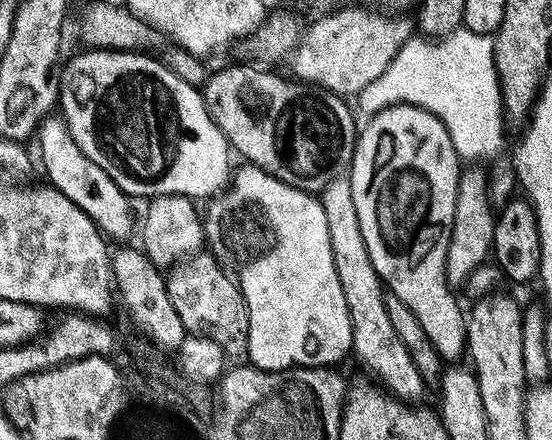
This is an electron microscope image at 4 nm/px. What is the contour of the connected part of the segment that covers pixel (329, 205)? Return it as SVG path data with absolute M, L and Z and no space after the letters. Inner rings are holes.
M341 177L330 181L318 198L322 213L326 213L326 229L330 233L330 253L334 253L334 269L338 269L338 281L346 296L346 309L350 309L352 326L352 351L360 358L360 363L369 371L371 378L385 391L405 401L420 401L426 392L426 385L406 353L406 345L398 338L398 333L386 313L386 284L380 279L370 252L366 250L366 240L362 237L362 225L358 225L358 209L354 209L354 193L351 178Z

